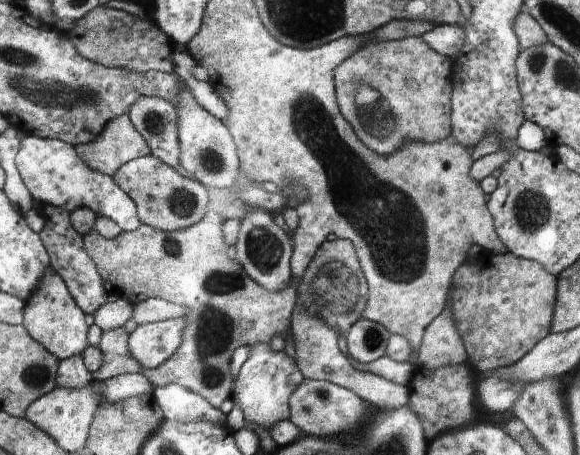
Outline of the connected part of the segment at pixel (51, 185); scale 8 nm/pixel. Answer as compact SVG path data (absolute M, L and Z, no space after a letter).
M27 135L23 139L23 146L17 157L17 164L26 185L35 197L34 203L32 204L37 210L42 203L54 204L72 213L80 208L91 207L99 216L114 219L116 223L122 226L123 230L129 232L140 229L143 224L137 201L115 180L115 176L109 176L100 170L94 169L85 158L78 153L77 146L71 143L59 139Z

